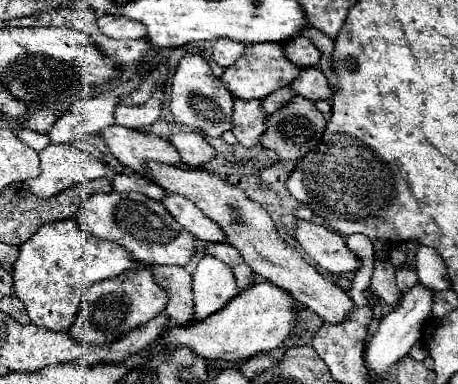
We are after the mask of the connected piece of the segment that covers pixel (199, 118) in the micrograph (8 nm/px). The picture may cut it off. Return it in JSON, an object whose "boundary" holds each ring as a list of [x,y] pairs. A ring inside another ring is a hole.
{"boundary":[[[186,54],[176,68],[176,74],[172,78],[172,96],[170,96],[170,110],[176,118],[176,122],[190,126],[192,130],[202,132],[204,136],[218,138],[226,130],[232,128],[230,116],[232,116],[232,94],[224,86],[220,78],[216,78],[204,60],[202,54]]]}

